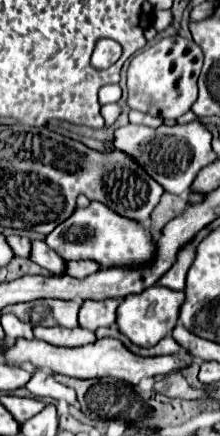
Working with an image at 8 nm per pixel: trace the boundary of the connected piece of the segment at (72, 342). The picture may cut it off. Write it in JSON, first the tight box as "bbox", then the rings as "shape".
{"bbox":[34,327,96,347],"shape":[[[34,327],[34,337],[40,341],[46,341],[56,347],[82,347],[96,341],[96,335],[92,331],[84,331],[82,327],[66,329],[66,327]]]}

